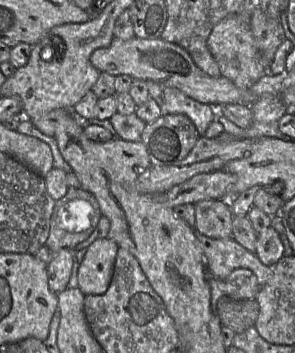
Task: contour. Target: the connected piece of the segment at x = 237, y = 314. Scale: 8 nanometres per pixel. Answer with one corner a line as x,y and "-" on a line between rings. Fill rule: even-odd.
222,296
216,305
216,315
222,326
227,326
235,333
241,333
253,326
259,314
256,299
236,300

